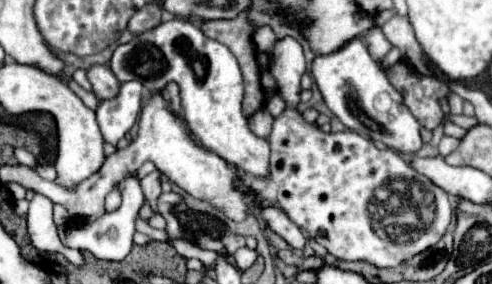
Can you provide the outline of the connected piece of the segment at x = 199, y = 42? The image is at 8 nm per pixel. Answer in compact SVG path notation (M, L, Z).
M175 18L169 22L163 22L155 26L153 30L141 32L133 36L129 42L119 44L109 60L109 68L115 74L119 82L131 82L139 80L143 88L149 94L163 92L169 82L175 82L179 86L181 94L181 108L183 108L183 118L189 124L191 132L203 142L207 150L213 150L217 156L225 158L231 166L235 166L241 174L251 174L257 178L267 178L269 176L269 142L265 138L259 138L251 132L247 116L241 110L241 100L243 100L243 78L241 70L237 64L237 58L231 54L231 50L217 42L207 38L197 26L193 26L187 20Z

